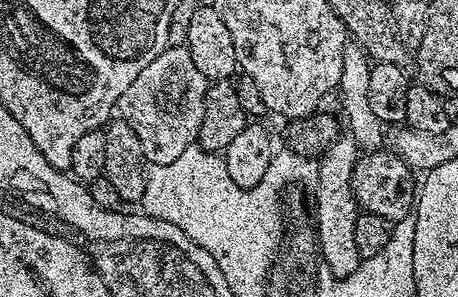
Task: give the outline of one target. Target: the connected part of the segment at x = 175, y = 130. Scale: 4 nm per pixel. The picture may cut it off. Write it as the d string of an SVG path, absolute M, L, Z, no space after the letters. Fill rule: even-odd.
M167 46L164 49L153 62L149 62L149 66L145 66L145 70L141 70L141 74L137 74L137 82L133 82L133 86L121 94L117 105L118 115L137 134L146 163L151 166L177 162L177 158L181 158L181 154L185 154L185 150L198 141L209 83L201 70L197 70L186 46Z

